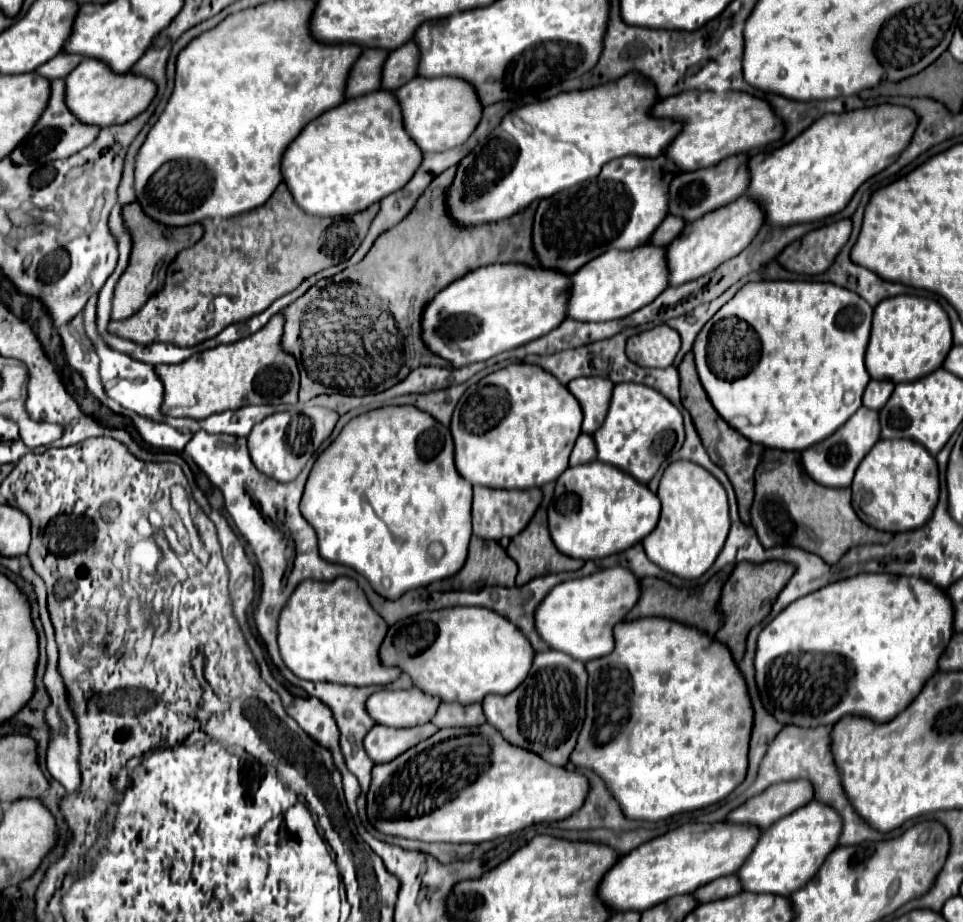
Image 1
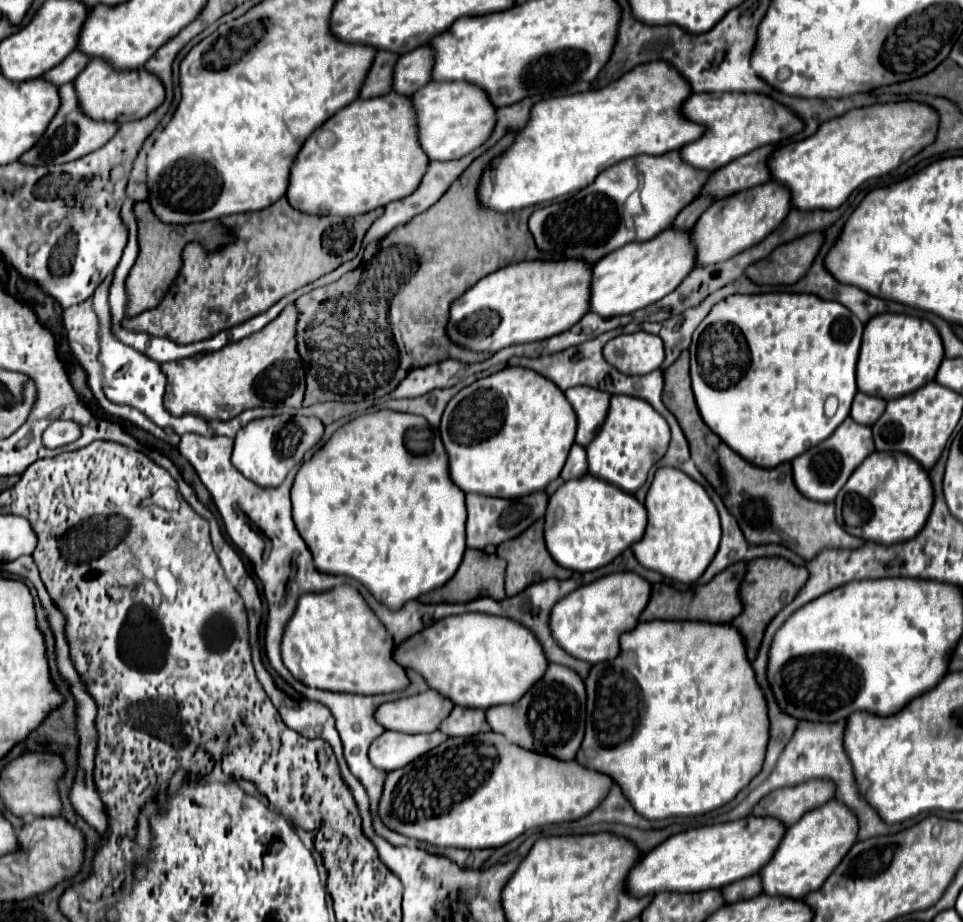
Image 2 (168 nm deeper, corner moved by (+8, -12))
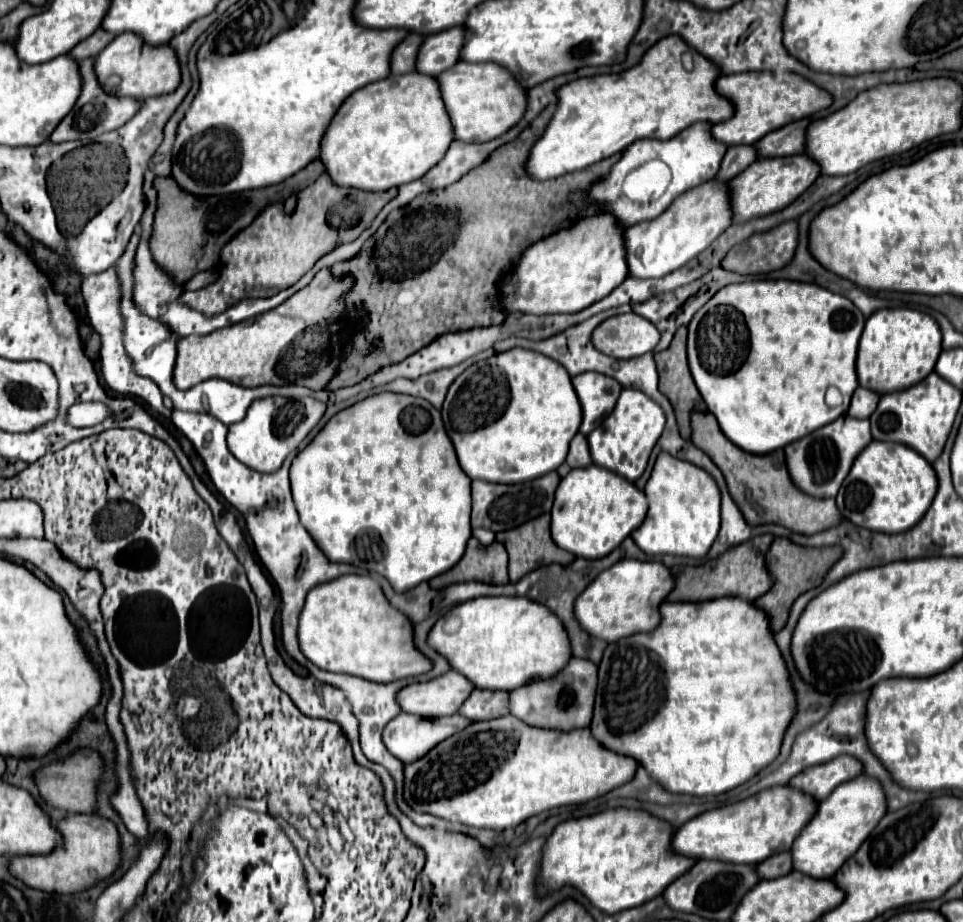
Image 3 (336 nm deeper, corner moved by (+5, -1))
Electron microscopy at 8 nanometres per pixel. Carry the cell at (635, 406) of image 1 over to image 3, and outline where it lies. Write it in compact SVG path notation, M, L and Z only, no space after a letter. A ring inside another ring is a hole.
M625 388L613 408L613 412L603 420L601 426L597 426L589 436L589 450L593 464L603 466L631 482L635 482L643 472L649 462L651 450L657 444L659 436L663 434L665 428L665 414L657 402L647 398L641 390L635 388Z

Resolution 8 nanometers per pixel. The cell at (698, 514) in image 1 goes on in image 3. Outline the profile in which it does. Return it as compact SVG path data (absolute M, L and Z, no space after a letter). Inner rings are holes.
M667 452L657 456L651 478L645 486L649 512L645 522L631 534L635 544L651 556L671 554L703 558L719 534L719 488L715 480L699 466L677 460Z

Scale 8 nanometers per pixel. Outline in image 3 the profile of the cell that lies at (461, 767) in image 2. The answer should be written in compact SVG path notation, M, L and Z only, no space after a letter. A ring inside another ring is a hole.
M509 714L487 722L473 722L465 730L453 734L451 738L431 748L423 758L405 764L403 800L415 812L431 814L449 822L461 822L473 828L487 828L501 832L507 828L515 828L527 818L541 814L545 810L567 804L583 804L593 798L599 798L611 792L613 788L629 782L637 766L639 764L633 758L603 748L591 736L589 728L573 732L531 728Z

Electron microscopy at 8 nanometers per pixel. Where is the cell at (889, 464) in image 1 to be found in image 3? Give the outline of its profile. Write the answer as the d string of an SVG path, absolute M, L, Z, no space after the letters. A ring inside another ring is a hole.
M873 440L859 458L855 458L851 474L843 480L837 494L839 512L853 524L867 530L895 534L915 526L937 494L937 474L933 466L915 454L909 446Z

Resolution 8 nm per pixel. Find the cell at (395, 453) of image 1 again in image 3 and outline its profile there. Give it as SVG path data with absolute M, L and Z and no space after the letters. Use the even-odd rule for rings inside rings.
M391 392L369 396L369 398L353 404L351 408L345 408L339 414L335 414L325 424L325 428L309 442L309 446L295 456L295 460L291 464L291 490L295 496L295 508L299 512L301 524L307 528L307 532L311 534L315 544L323 550L323 554L331 562L347 562L353 566L361 566L369 572L381 574L383 578L389 580L389 584L393 586L395 592L407 592L407 590L415 588L417 584L451 570L461 560L465 546L467 546L467 540L472 537L470 521L472 498L469 486L471 486L471 478L467 478L467 474L463 474L463 470L457 462L455 448L453 448L447 432L443 430L439 410L435 410L431 406L431 416L429 416L429 402L427 400L405 396L405 394L391 394ZM409 408L415 408L415 422L403 420L405 410L409 410Z

